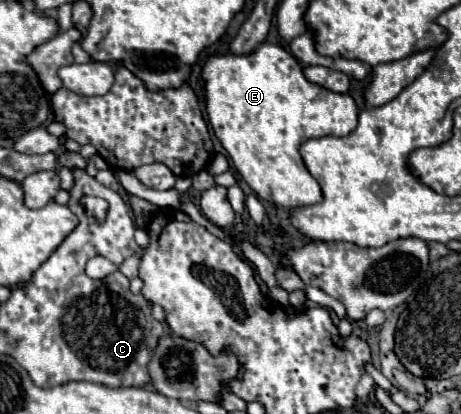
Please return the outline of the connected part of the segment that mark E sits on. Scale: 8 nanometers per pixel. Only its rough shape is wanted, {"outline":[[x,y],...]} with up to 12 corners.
{"outline":[[262,43],[206,61],[206,111],[252,191],[320,203],[300,157],[358,107]]}

